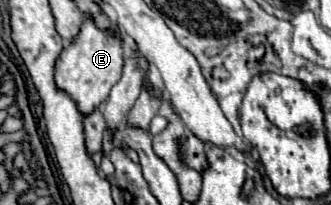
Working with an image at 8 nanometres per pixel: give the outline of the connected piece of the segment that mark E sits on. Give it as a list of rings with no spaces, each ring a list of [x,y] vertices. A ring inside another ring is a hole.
[[[86,16],[78,36],[62,50],[56,60],[56,86],[68,92],[78,104],[82,114],[90,114],[102,100],[108,98],[110,88],[120,80],[124,66],[124,48],[120,42],[120,32],[116,28],[102,30],[92,18]]]

